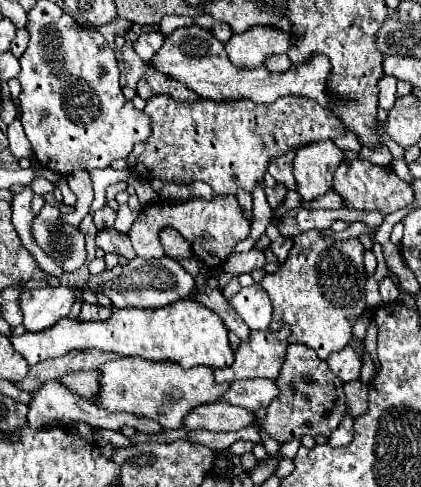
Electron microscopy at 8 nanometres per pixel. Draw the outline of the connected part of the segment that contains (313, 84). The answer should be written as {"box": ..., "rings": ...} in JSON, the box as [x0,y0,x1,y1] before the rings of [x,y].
{"box":[151,25,335,111],"rings":[[[191,25],[191,27],[181,27],[175,29],[171,35],[165,37],[163,47],[159,53],[151,59],[151,63],[167,73],[169,77],[181,81],[187,89],[195,91],[201,99],[211,99],[211,101],[223,101],[223,99],[251,99],[261,105],[269,105],[279,97],[291,95],[291,97],[307,97],[321,107],[333,111],[335,95],[329,93],[329,71],[331,63],[329,57],[325,55],[311,55],[305,63],[293,65],[285,73],[271,73],[267,67],[233,67],[229,63],[229,57],[225,55],[225,45],[211,35],[209,29]]]}

